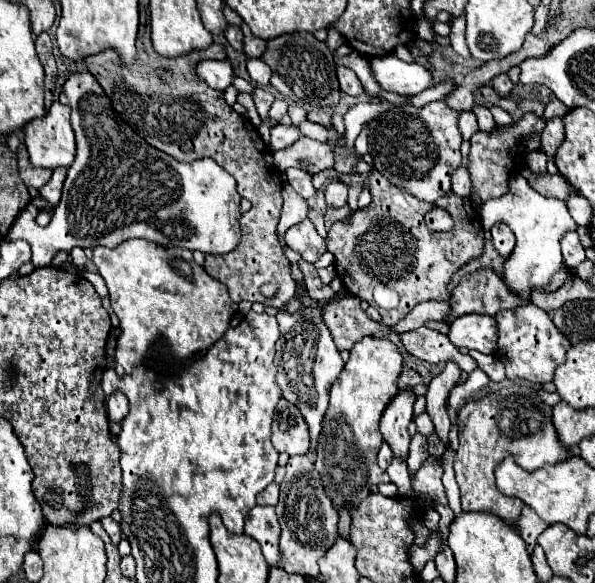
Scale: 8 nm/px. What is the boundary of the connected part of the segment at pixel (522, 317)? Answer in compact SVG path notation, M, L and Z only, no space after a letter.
M532 302L516 308L516 310L500 310L496 316L500 338L496 358L506 366L506 376L510 380L522 378L528 382L550 382L554 378L554 370L566 360L566 352L570 350L570 340L554 326L550 316L534 306Z

